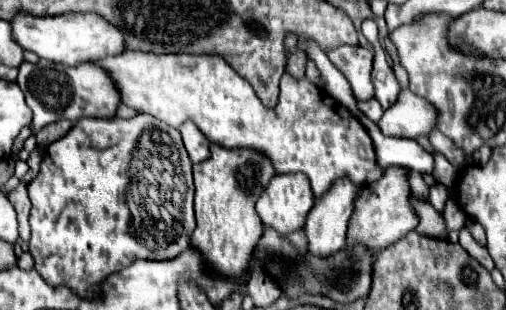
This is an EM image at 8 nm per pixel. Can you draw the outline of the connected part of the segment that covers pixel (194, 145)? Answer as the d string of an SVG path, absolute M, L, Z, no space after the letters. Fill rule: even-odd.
M184 122L180 126L180 132L182 132L184 146L190 154L190 160L194 164L204 162L206 158L210 158L210 140L198 130L198 126L194 122Z

